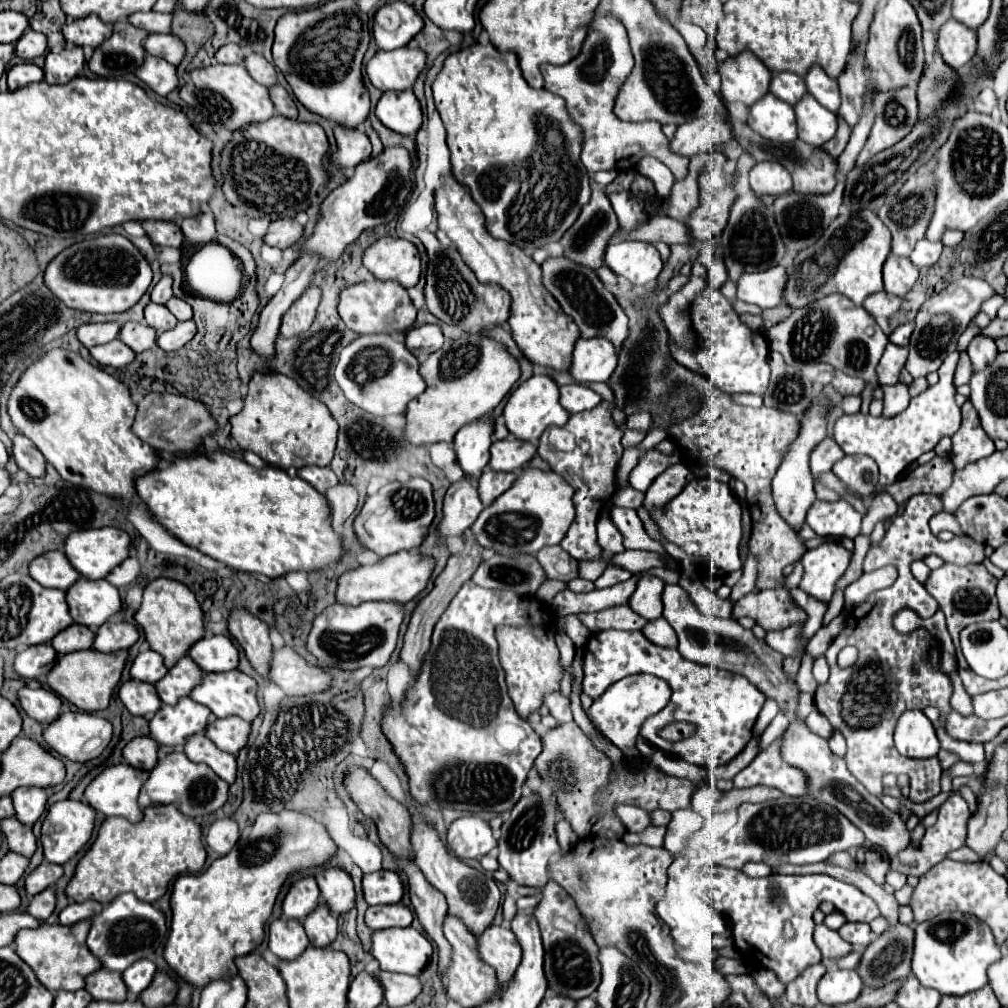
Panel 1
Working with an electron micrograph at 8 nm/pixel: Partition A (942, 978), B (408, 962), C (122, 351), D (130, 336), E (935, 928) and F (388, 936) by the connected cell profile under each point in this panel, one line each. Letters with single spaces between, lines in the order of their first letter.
A E
B F
C
D

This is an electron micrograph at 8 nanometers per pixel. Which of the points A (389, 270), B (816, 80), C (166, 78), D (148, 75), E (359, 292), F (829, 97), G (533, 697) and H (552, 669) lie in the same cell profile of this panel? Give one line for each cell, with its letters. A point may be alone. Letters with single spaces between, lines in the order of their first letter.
A
B F
C D
E
G H

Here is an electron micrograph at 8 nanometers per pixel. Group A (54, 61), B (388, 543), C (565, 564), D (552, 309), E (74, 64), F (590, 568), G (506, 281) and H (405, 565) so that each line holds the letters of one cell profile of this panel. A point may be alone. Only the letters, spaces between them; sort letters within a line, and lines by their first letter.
A E
B
C
D G
F
H

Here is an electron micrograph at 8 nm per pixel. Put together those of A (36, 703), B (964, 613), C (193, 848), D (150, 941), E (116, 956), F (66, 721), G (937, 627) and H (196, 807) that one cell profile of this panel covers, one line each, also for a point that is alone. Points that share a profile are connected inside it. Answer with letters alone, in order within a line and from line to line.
A
B
C
D E
F
G
H

